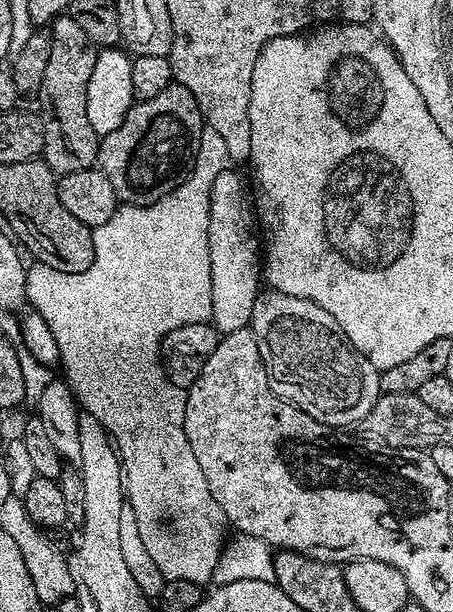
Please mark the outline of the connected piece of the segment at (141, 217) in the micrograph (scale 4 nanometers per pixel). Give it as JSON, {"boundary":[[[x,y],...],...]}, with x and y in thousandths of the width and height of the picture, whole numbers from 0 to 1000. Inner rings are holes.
{"boundary":[[[446,211],[426,268],[377,315],[329,337],[260,335],[236,366],[203,371],[210,425],[201,438],[179,448],[150,448],[75,426],[55,444],[62,498],[95,516],[113,549],[121,549],[135,577],[130,598],[143,603],[141,623],[161,639],[172,665],[227,693],[258,730],[280,827],[289,840],[294,833],[313,895],[347,923],[358,946],[422,948],[437,954],[470,951],[475,922],[501,884],[501,855],[492,830],[483,830],[475,810],[466,810],[466,797],[457,797],[448,765],[439,765],[439,752],[430,752],[430,739],[422,739],[408,711],[411,639],[382,629],[355,577],[360,556],[386,536],[468,521],[461,328],[475,288],[508,271],[492,222]]]}

